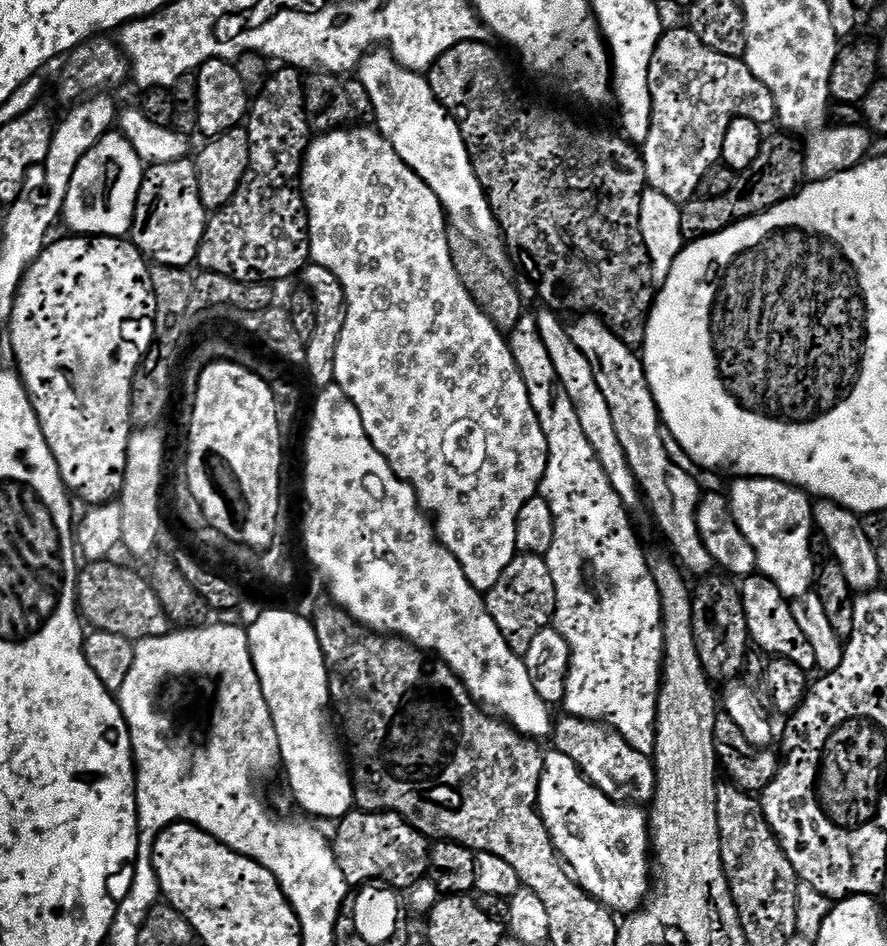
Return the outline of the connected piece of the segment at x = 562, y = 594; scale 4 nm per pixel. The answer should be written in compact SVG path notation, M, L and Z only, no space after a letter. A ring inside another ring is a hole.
M525 314L518 322L518 326L514 326L507 341L514 354L514 362L526 382L530 402L538 414L538 422L546 434L548 443L548 465L544 480L540 483L540 492L554 514L554 542L550 546L546 559L550 566L550 578L554 578L554 590L556 591L554 627L557 632L562 634L562 638L566 638L572 651L572 657L568 663L568 682L564 687L563 711L569 716L592 720L596 724L605 724L608 728L614 729L619 736L626 738L626 742L630 742L630 746L634 746L634 750L652 756L656 751L656 703L660 693L660 671L664 669L664 615L662 614L662 598L658 598L658 586L654 586L654 574L650 574L648 556L646 551L644 552L643 546L640 545L635 530L632 529L632 520L628 517L631 516L629 509L625 508L622 498L618 498L614 486L610 486L610 478L606 478L606 470L602 470L602 462L598 462L598 458L594 454L594 446L590 446L590 442L586 442L586 434L582 434L582 425L578 423L574 402L570 402L570 394L566 394L562 382L556 378L554 362L550 360L550 353L546 350L546 342L542 340L542 334L538 332L535 315Z

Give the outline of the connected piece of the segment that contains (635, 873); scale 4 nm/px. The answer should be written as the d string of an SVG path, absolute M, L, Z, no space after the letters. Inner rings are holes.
M555 750L545 755L536 802L542 822L561 860L595 900L602 901L613 913L631 914L649 899L650 889L654 884L654 864L650 859L650 816L643 807L616 804L606 798L602 790L595 788L585 778L578 765L570 762L566 754Z

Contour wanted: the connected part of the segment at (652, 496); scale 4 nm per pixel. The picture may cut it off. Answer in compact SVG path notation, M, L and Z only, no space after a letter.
M580 314L573 320L576 321L568 324L570 338L574 338L574 346L578 346L582 354L586 354L586 362L590 362L590 370L594 370L598 387L602 389L602 395L610 405L618 442L622 442L622 450L626 450L630 470L634 470L643 499L652 507L652 516L660 523L660 528L672 547L671 555L679 561L685 573L697 572L697 577L700 578L709 575L714 563L710 551L703 544L696 521L696 510L701 506L702 492L696 485L695 478L682 465L675 464L668 453L669 441L662 427L660 412L656 409L654 394L648 385L643 359L633 348L626 346L626 342L622 342L622 338L618 338L615 332L611 332L600 317Z

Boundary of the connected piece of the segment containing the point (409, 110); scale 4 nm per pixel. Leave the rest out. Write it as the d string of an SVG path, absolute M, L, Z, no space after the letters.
M372 50L360 59L359 76L360 84L372 103L372 112L376 115L375 127L384 135L386 142L394 146L394 154L398 154L398 158L402 158L402 162L406 162L406 166L410 166L410 170L414 170L414 174L418 174L418 178L422 178L422 182L434 190L449 221L455 227L457 224L462 231L469 232L472 235L469 237L481 245L488 246L495 240L499 241L502 236L500 223L492 212L482 182L478 182L478 174L474 174L472 159L466 150L460 128L456 125L456 119L438 102L434 90L430 90L427 75L403 68L387 50Z

